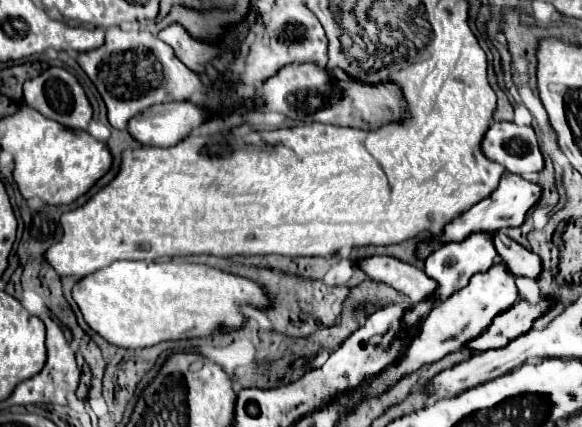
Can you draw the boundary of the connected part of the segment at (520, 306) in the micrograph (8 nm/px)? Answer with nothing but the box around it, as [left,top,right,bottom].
[463,299,553,353]

